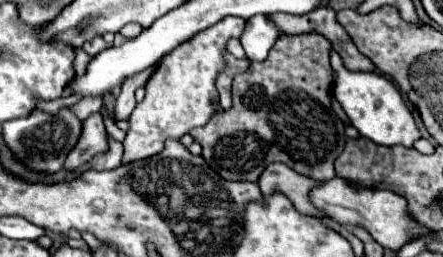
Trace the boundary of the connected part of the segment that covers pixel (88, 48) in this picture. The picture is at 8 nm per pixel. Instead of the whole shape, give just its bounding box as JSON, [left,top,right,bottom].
[82,36,111,56]

